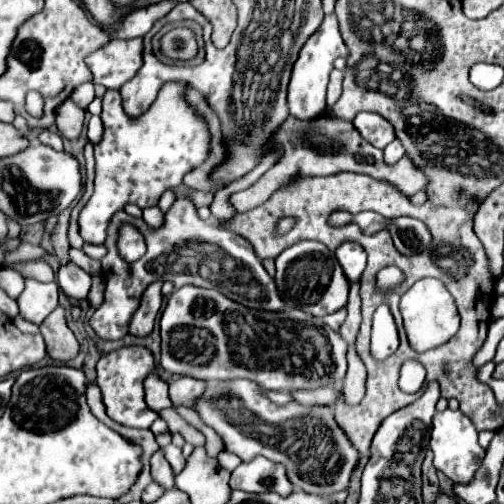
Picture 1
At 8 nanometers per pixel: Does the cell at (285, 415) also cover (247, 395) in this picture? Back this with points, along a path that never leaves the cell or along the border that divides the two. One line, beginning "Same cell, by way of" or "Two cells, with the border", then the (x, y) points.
Same cell, by way of (263, 411)

